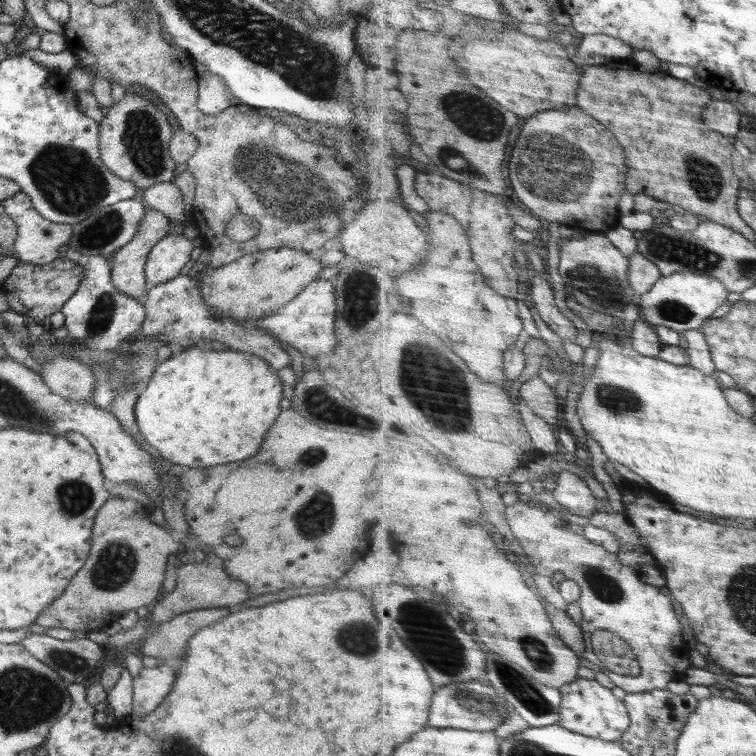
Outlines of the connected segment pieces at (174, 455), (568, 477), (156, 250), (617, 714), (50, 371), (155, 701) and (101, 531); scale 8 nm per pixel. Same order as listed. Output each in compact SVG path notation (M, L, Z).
M198 347L185 348L177 356L171 356L169 359L162 361L156 367L154 374L150 380L144 384L139 390L139 395L134 407L135 420L138 430L148 446L154 450L161 458L169 460L169 462L181 468L210 468L216 464L228 464L228 462L238 462L238 460L246 460L248 456L254 456L260 450L260 444L268 432L268 428L274 424L274 420L280 414L280 400L282 400L282 392L284 392L283 381L278 377L278 373L263 358L255 354L240 351L216 351L201 350Z
M562 471L559 479L555 482L560 492L560 504L563 510L580 516L594 516L600 512L599 500L590 490L588 482L578 474L570 471Z
M180 230L168 233L150 250L145 260L145 277L148 289L164 283L176 275L190 261L194 246Z
M578 679L560 690L563 693L564 702L562 702L558 726L608 742L620 742L631 728L631 713L626 702L620 700L612 692L612 688L602 686L598 680Z
M64 355L44 361L42 380L57 395L71 401L94 403L94 374L91 366Z
M159 664L154 668L144 667L133 678L132 711L134 717L153 712L171 692L175 680L172 665Z
M108 497L94 518L92 550L90 550L86 564L72 578L68 588L44 608L35 622L46 629L62 627L74 631L98 631L103 630L109 621L117 620L125 611L136 611L140 606L151 607L162 590L164 572L166 572L166 564L169 561L168 556L180 554L183 546L188 544L184 538L175 534L169 527L162 527L152 522L151 513L148 507L138 501Z

